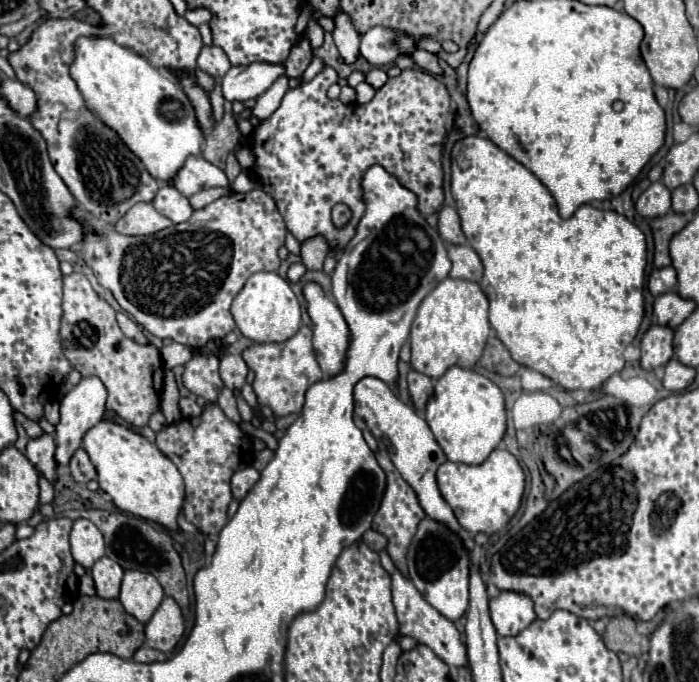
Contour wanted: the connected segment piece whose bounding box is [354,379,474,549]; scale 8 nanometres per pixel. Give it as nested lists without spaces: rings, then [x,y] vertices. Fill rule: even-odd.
[[[362,379],[356,385],[354,399],[356,399],[356,417],[364,419],[368,431],[380,443],[386,445],[392,463],[396,465],[396,469],[400,471],[400,475],[408,481],[408,485],[416,491],[418,501],[422,505],[422,509],[426,511],[426,515],[432,517],[432,519],[440,519],[440,523],[448,523],[448,527],[452,527],[452,531],[460,531],[460,535],[464,535],[464,543],[468,543],[468,549],[472,549],[474,547],[472,535],[458,525],[452,509],[448,507],[448,503],[444,501],[444,497],[438,491],[436,471],[446,461],[446,455],[440,449],[440,445],[436,443],[436,439],[434,439],[428,423],[412,407],[404,405],[388,389],[386,383],[380,383],[380,379]]]

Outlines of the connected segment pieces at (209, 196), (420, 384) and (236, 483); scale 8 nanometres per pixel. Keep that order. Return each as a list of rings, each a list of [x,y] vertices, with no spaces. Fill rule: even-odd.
[[[212,187],[212,189],[204,189],[204,191],[196,193],[196,195],[192,195],[190,203],[192,203],[194,209],[202,209],[202,207],[210,205],[212,201],[224,197],[224,195],[230,195],[230,187]]]
[[[410,369],[408,371],[408,389],[410,389],[410,397],[412,397],[414,407],[418,411],[424,411],[424,405],[426,405],[428,397],[432,395],[432,379],[424,373]]]
[[[246,467],[234,473],[232,477],[232,493],[236,499],[244,499],[244,495],[256,485],[256,481],[260,479],[260,473],[254,467]]]

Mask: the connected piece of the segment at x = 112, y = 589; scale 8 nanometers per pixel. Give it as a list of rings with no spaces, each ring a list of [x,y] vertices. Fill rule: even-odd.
[[[108,557],[98,559],[92,567],[92,577],[96,583],[98,595],[102,599],[118,599],[122,575],[124,575],[124,571],[116,561],[112,561]]]

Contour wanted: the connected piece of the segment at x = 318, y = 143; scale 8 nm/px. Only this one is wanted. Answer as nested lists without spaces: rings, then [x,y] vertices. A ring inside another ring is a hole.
[[[326,67],[312,81],[284,95],[276,113],[254,131],[256,165],[252,173],[258,185],[272,195],[288,231],[298,241],[324,235],[330,247],[342,251],[344,243],[352,239],[360,215],[364,215],[360,179],[370,165],[380,163],[414,191],[422,215],[442,207],[442,139],[452,101],[442,81],[424,71],[404,69],[402,75],[390,77],[366,105],[344,105],[338,99],[328,99],[326,83],[334,83],[334,79],[334,69]],[[336,203],[344,203],[352,211],[352,219],[344,227],[332,223],[330,211]]]

